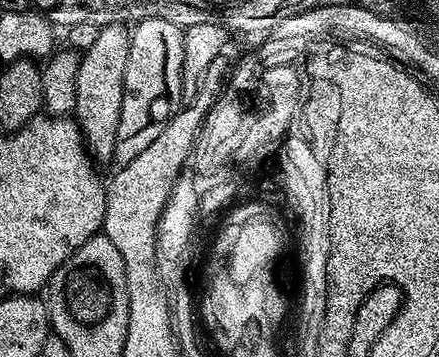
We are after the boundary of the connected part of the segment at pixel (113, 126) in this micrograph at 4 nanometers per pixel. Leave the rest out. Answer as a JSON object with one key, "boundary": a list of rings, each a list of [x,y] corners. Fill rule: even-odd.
{"boundary":[[[125,25],[102,26],[93,47],[82,50],[77,71],[77,103],[74,120],[83,130],[83,143],[96,162],[111,161],[117,143],[117,123],[121,119],[121,99],[125,83],[125,63],[129,63],[131,29]]]}

